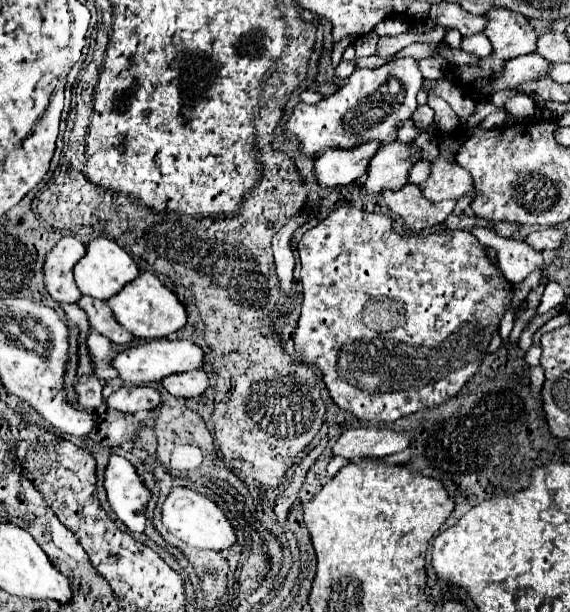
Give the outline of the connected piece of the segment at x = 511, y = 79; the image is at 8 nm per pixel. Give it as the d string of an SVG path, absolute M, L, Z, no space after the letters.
M525 54L519 58L513 58L507 62L505 66L505 74L503 78L493 86L493 92L503 90L503 88L513 88L519 84L525 84L529 80L537 80L537 78L549 78L549 66L551 62L545 60L543 56L533 54Z

